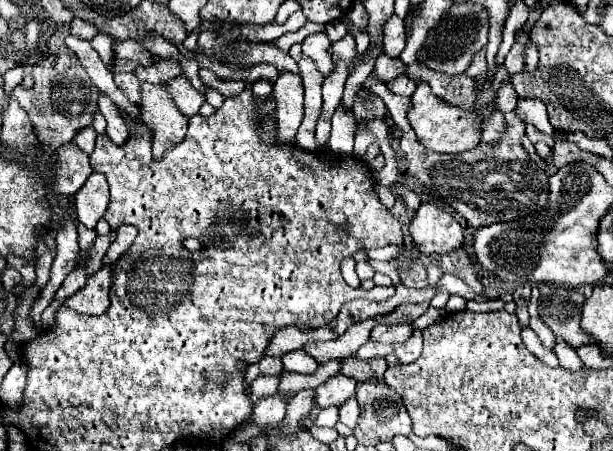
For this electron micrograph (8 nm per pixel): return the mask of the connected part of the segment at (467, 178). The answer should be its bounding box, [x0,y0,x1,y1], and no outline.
[364,74,548,228]

